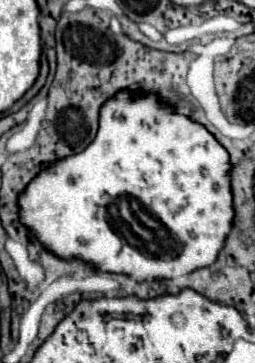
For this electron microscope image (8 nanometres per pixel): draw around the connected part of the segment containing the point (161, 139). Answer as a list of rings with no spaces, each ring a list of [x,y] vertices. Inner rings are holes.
[[[121,89],[113,97],[109,97],[99,111],[99,131],[95,139],[89,143],[87,149],[81,153],[57,159],[53,165],[45,167],[39,175],[31,179],[31,183],[19,193],[17,207],[19,207],[19,221],[29,231],[29,237],[35,237],[49,253],[57,255],[59,259],[81,259],[91,263],[97,271],[105,273],[121,273],[133,277],[135,281],[161,281],[161,279],[175,279],[181,275],[189,275],[191,271],[209,267],[217,261],[219,251],[225,245],[227,235],[235,225],[235,207],[233,207],[233,191],[231,191],[231,171],[233,163],[229,159],[229,151],[215,139],[213,133],[207,131],[205,125],[193,121],[187,115],[175,111],[173,105],[161,101],[155,93],[143,93],[139,89]]]

